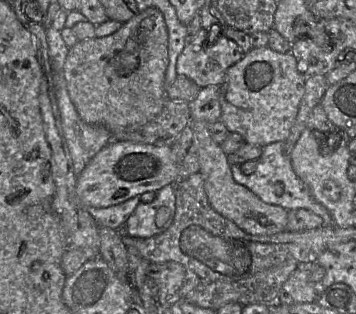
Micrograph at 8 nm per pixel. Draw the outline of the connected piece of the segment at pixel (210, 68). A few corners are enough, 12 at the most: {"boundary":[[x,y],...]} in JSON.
{"boundary":[[204,28],[185,47],[177,74],[201,88],[220,86],[244,56],[220,34],[208,44]]}

